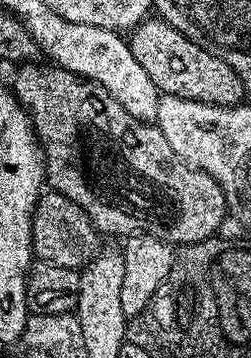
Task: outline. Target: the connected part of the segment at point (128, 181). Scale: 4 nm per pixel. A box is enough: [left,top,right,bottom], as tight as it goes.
[16,62,229,246]

